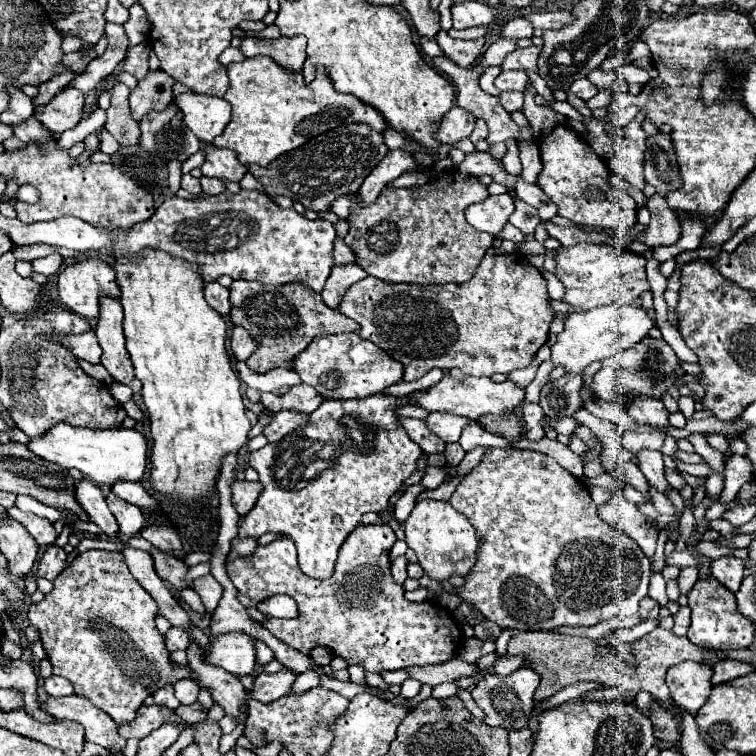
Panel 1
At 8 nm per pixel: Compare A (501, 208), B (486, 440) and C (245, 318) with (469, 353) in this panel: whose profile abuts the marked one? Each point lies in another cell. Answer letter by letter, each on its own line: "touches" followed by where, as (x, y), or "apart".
A: apart
B: apart
C: touches (349, 318)

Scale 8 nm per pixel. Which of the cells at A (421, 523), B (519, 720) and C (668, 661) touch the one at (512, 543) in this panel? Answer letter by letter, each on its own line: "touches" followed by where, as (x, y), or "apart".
A: touches (474, 532)
B: apart
C: touches (533, 630)

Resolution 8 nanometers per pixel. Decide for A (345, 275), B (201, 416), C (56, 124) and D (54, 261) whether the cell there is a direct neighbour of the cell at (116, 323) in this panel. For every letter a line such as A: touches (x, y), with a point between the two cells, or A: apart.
A: apart
B: touches (126, 347)
C: apart
D: apart

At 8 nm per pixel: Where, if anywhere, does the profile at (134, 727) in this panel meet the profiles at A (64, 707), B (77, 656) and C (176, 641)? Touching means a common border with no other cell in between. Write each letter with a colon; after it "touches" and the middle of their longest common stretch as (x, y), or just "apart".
A: touches (119, 734)
B: touches (134, 717)
C: apart

